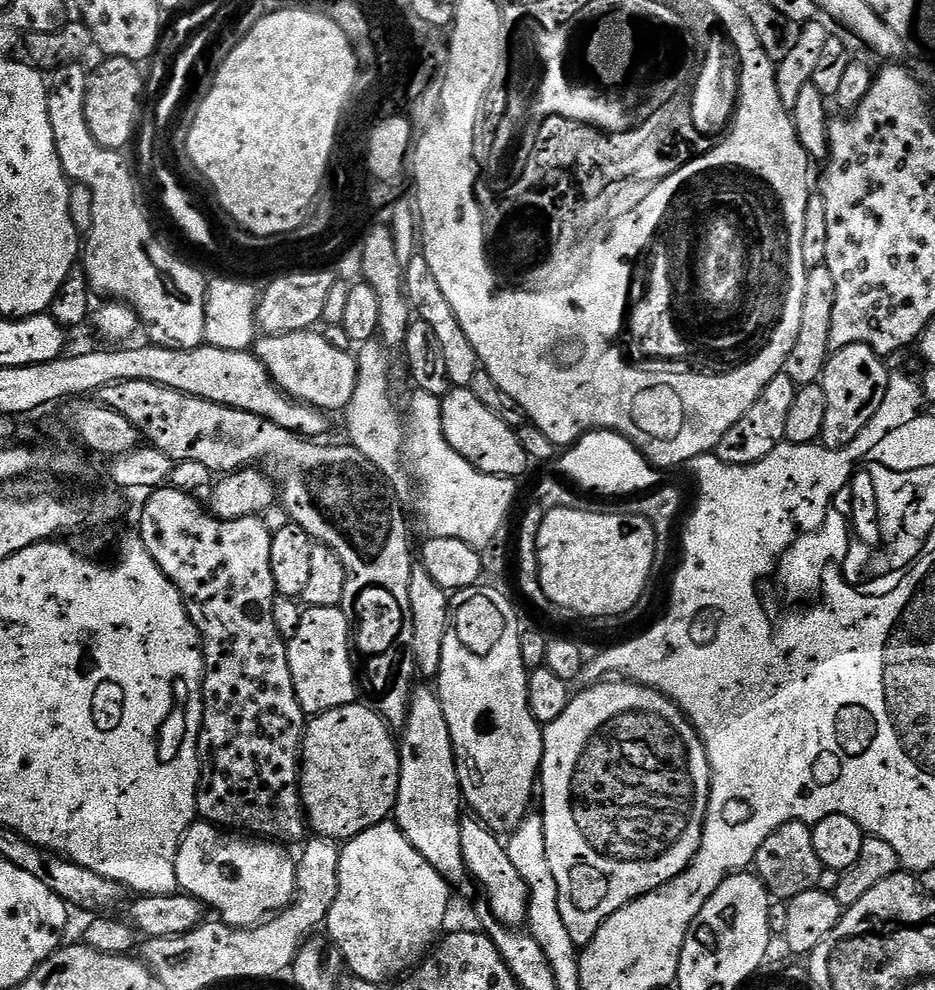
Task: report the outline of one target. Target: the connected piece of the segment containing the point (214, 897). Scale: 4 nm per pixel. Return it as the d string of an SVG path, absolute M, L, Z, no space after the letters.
M194 822L176 855L176 882L181 893L200 900L233 928L255 928L296 898L297 857L280 842L245 838L207 822Z

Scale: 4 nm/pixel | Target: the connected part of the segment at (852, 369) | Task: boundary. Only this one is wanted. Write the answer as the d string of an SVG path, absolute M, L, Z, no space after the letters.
M865 344L837 348L829 355L822 383L826 390L826 422L822 426L820 440L825 448L845 448L862 434L862 430L878 414L878 406L888 393L888 377L885 357Z

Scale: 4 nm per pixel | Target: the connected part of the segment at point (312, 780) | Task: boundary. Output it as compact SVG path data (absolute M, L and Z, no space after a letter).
M357 702L311 717L304 730L304 751L300 774L300 793L306 818L317 836L329 836L337 842L347 842L353 836L370 830L393 815L400 789L400 744L392 737L387 720L367 703Z

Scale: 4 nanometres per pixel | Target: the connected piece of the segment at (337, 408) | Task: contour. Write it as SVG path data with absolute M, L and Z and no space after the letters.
M316 330L261 335L256 340L256 357L266 366L274 382L293 400L311 404L329 414L343 413L354 398L358 386L356 356L349 350L338 350L327 335Z

